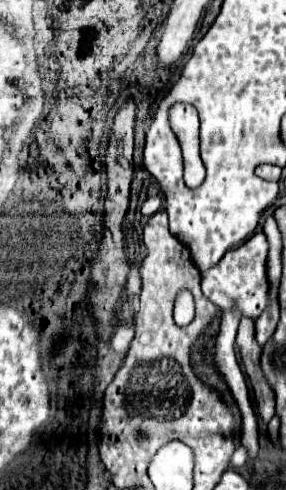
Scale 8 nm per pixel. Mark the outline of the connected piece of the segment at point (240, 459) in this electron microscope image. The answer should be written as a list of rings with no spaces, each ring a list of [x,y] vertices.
[[[240,443],[238,448],[236,448],[232,455],[230,467],[239,469],[246,465],[247,460],[248,460],[247,449]]]

